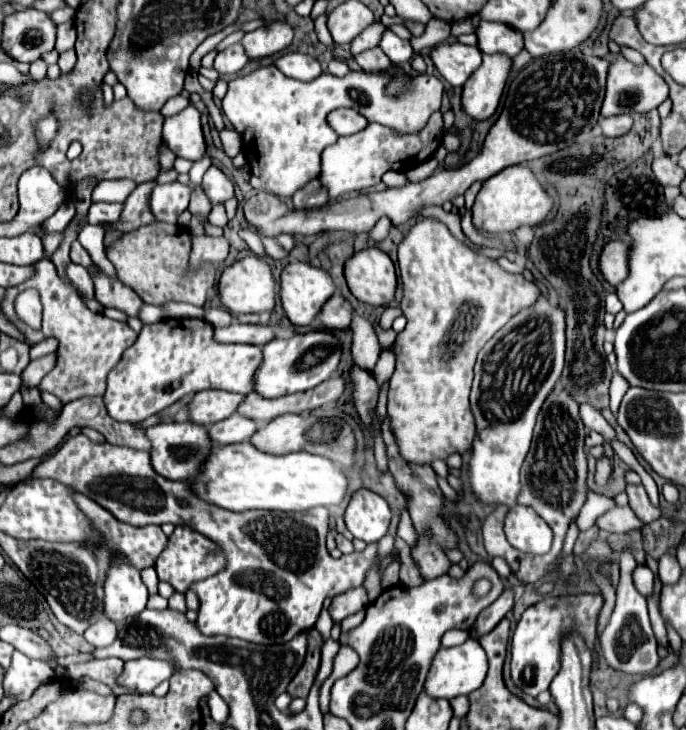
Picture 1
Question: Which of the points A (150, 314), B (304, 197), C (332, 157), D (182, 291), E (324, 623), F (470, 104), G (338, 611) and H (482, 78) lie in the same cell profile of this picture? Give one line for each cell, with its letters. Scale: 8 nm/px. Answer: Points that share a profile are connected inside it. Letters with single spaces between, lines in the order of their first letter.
A
B
C
D
E
F H
G

